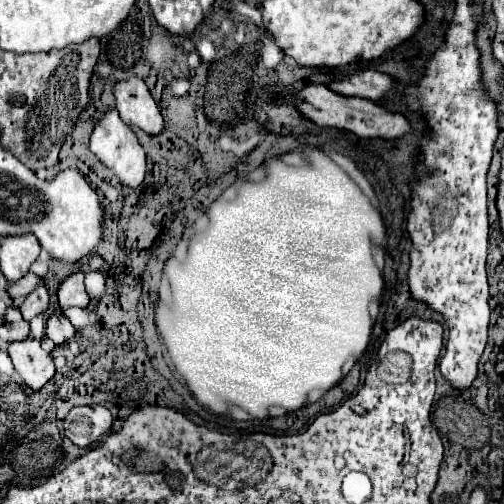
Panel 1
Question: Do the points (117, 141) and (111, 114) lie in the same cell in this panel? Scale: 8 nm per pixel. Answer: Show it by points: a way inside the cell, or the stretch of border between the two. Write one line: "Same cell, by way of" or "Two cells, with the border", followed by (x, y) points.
Same cell, by way of (114, 128)

